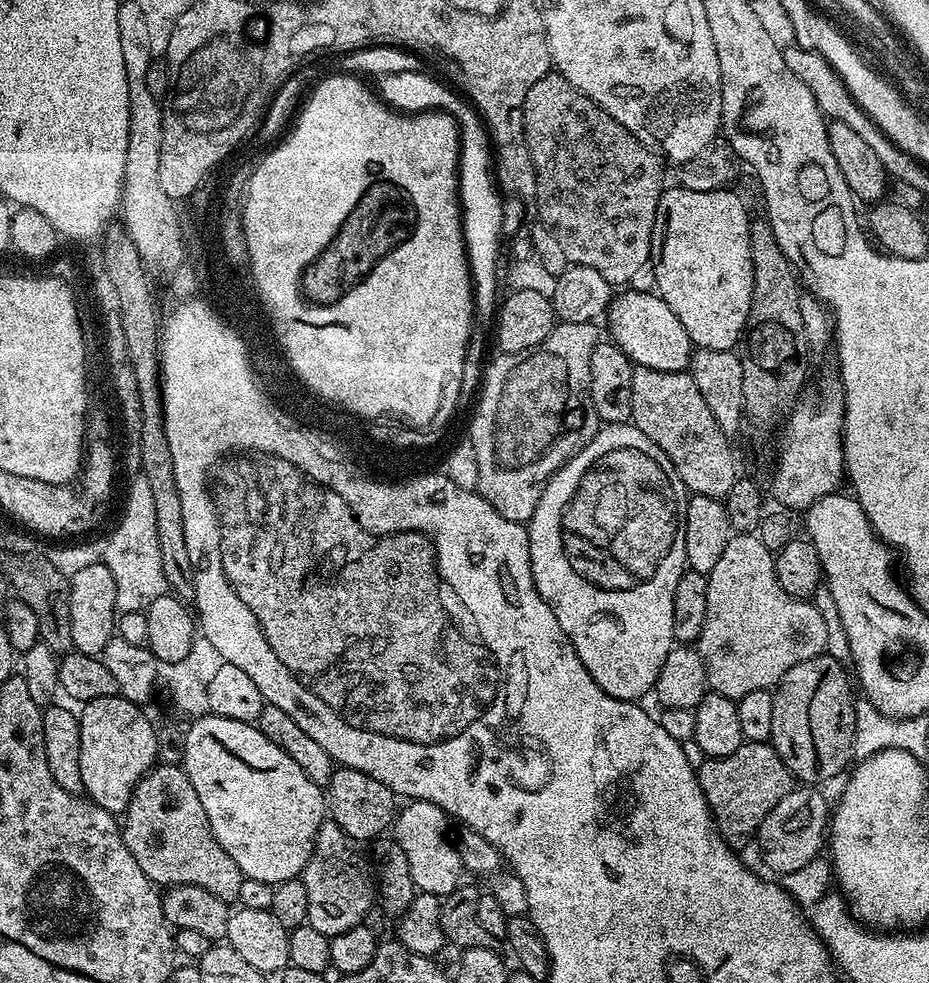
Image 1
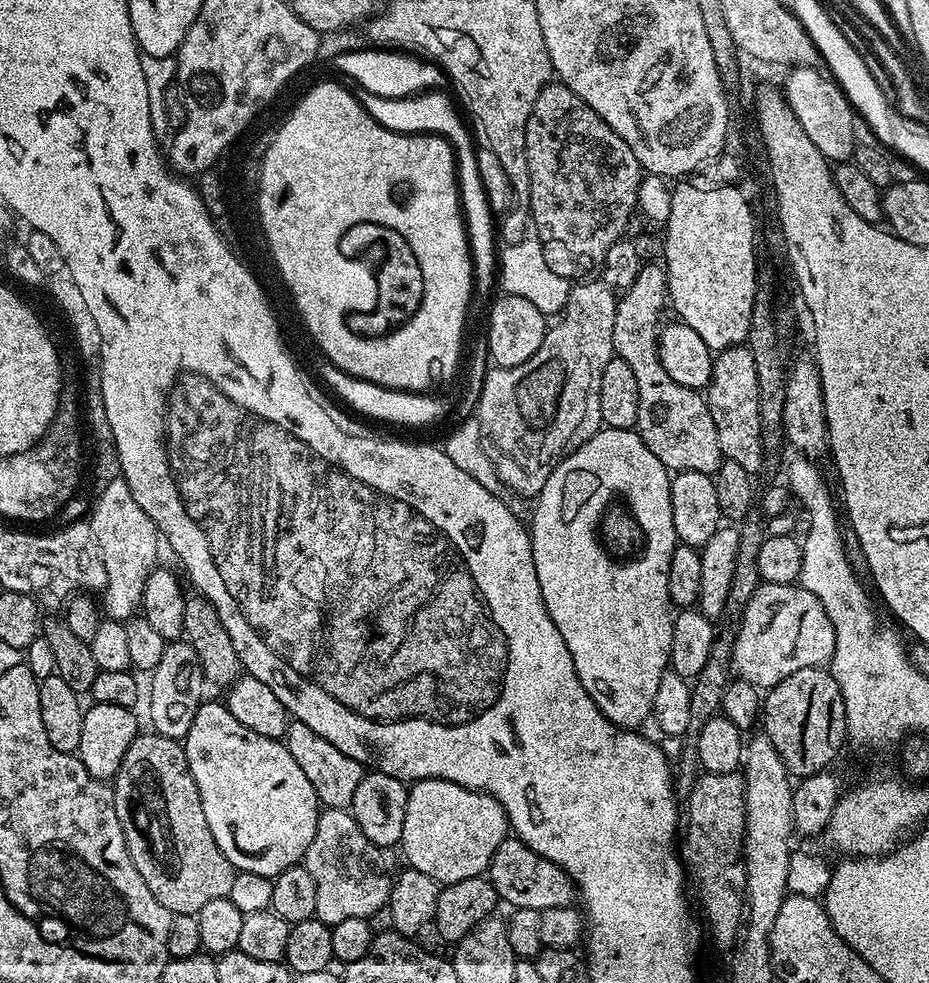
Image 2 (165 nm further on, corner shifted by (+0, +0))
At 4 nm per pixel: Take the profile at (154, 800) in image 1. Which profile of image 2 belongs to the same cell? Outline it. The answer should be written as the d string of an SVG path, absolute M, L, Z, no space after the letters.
M153 730L146 732L145 736L144 733L138 734L134 742L130 742L130 750L126 750L126 758L122 758L122 766L114 777L118 822L122 822L122 834L126 838L130 858L138 874L142 874L142 882L150 886L150 894L154 894L154 898L158 898L158 902L162 902L173 916L196 916L206 902L214 902L214 898L230 894L230 886L238 870L228 861L226 854L222 854L218 842L214 842L214 834L210 834L210 826L206 826L202 798L190 774L183 743L179 739L162 737Z

